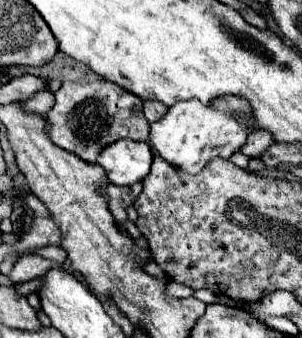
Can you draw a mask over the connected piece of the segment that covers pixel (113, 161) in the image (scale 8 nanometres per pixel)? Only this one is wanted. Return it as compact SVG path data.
M118 140L102 150L98 164L116 186L132 186L142 182L152 166L152 148L146 142Z

